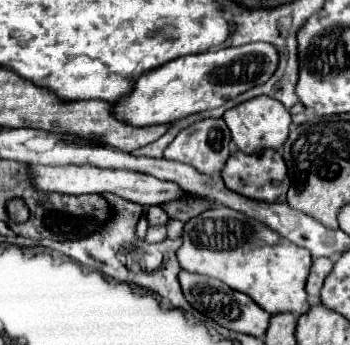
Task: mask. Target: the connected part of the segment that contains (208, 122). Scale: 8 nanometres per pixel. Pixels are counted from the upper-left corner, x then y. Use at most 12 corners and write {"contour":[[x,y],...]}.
{"contour":[[222,118],[184,128],[164,158],[202,174],[220,172],[230,156]]}

